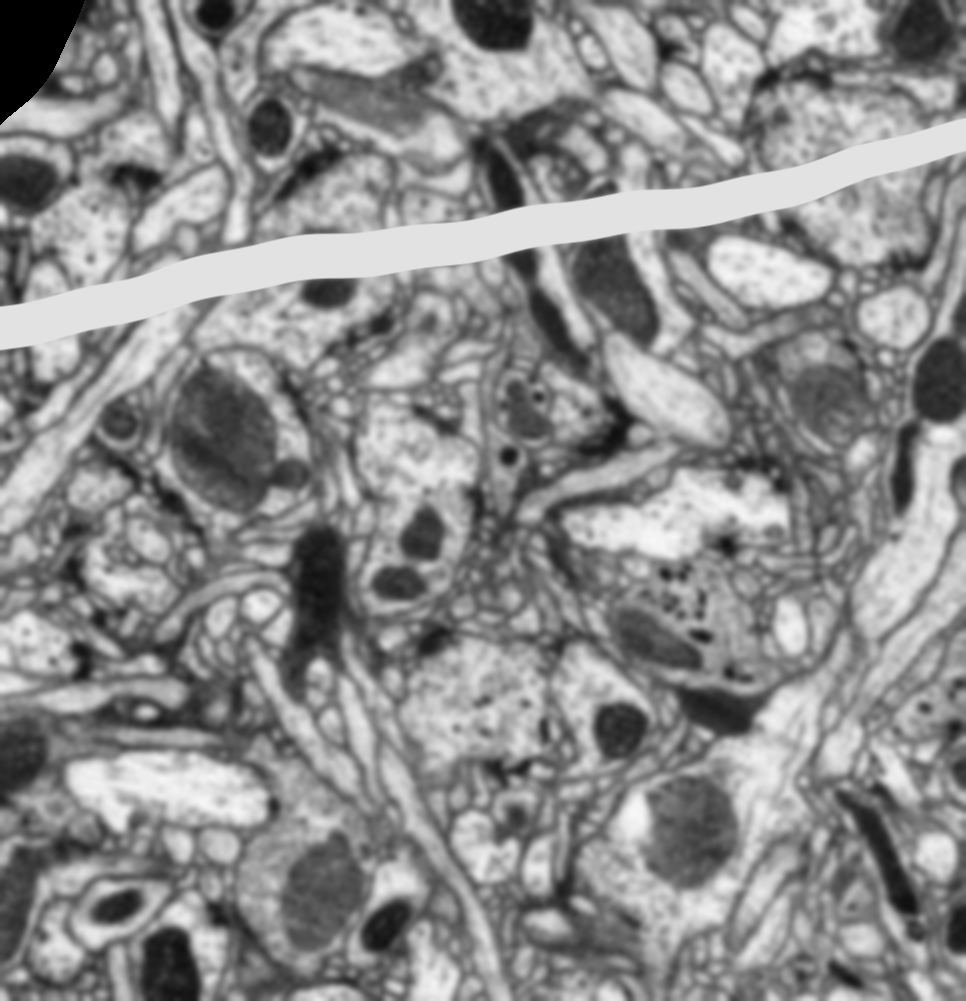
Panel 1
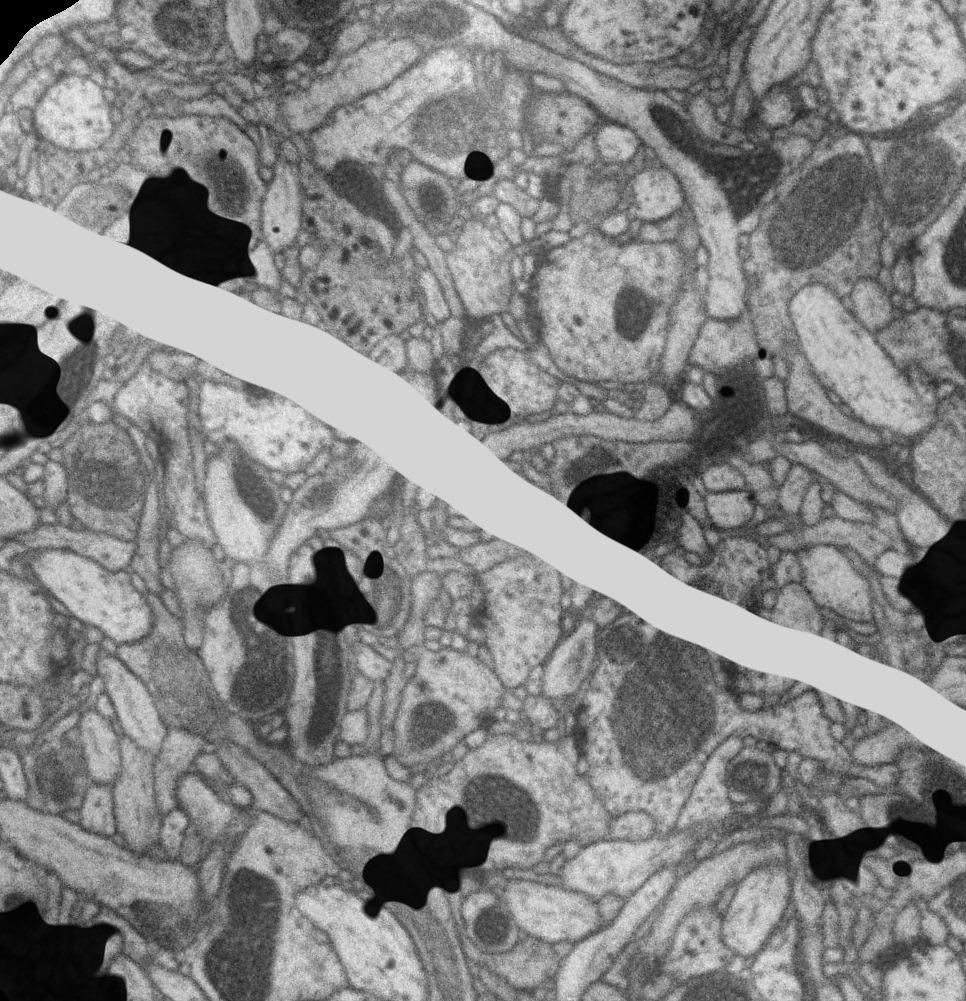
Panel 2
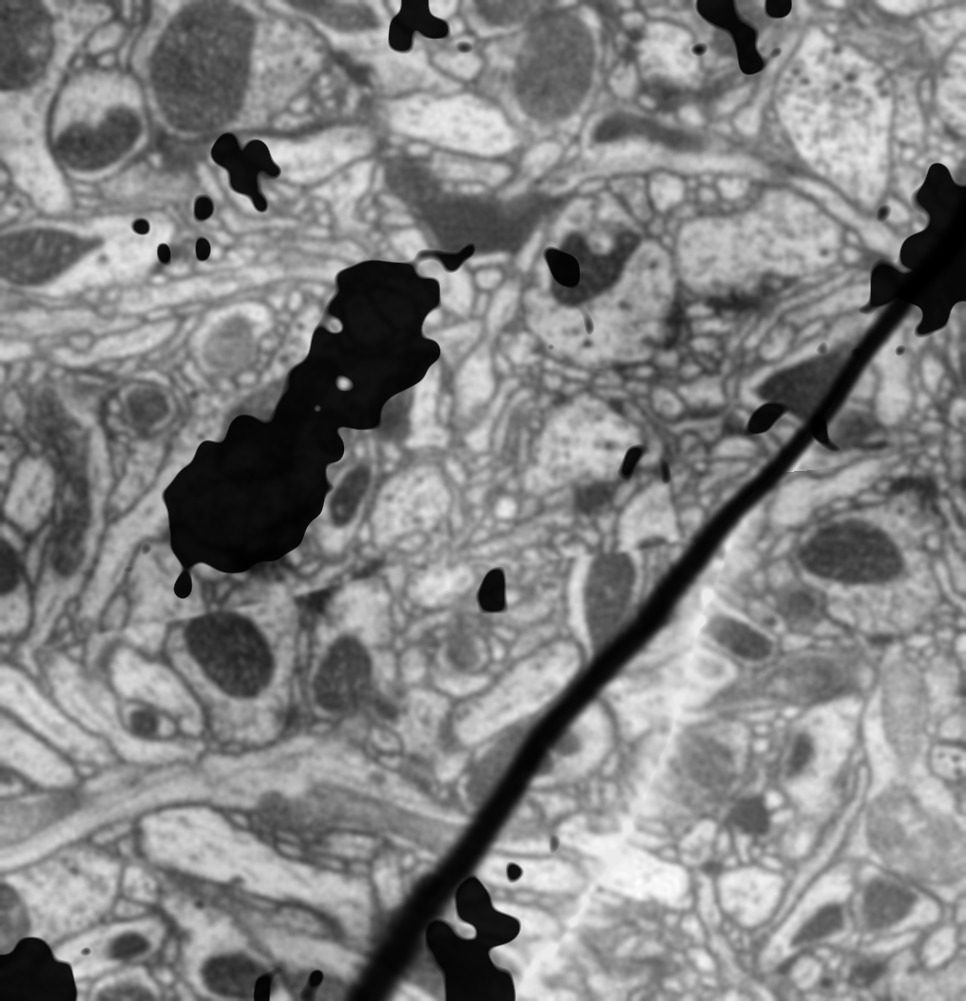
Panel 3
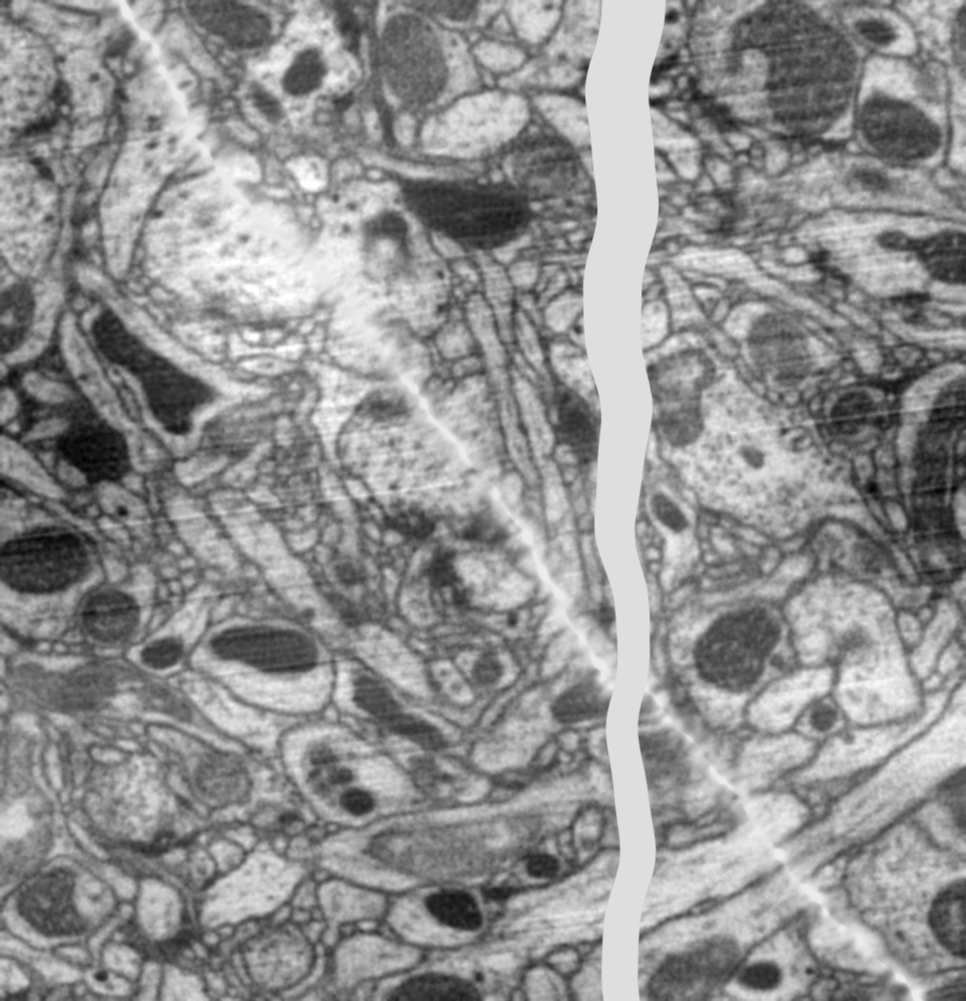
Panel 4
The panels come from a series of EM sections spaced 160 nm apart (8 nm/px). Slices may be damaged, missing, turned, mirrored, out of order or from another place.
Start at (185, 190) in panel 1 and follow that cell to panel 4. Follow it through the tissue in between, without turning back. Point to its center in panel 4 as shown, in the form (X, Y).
(772, 712)

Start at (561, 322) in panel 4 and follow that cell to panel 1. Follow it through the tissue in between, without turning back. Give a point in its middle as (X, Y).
(276, 633)

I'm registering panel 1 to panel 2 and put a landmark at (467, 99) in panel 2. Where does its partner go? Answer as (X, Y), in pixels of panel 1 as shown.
(687, 865)

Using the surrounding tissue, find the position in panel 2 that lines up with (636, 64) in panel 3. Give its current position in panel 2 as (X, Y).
(783, 130)

